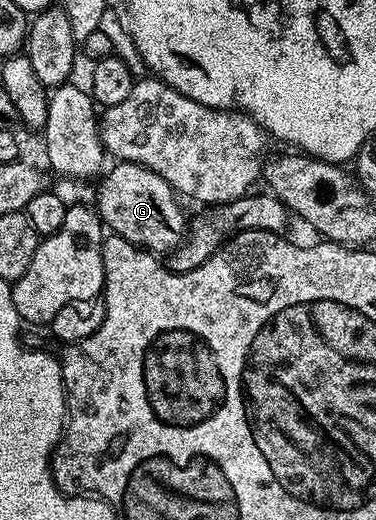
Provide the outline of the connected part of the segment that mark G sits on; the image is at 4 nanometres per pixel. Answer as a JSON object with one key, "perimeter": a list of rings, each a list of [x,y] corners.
{"perimeter":[[[118,162],[98,186],[96,209],[110,234],[118,234],[155,256],[166,256],[186,237],[188,217],[181,204],[179,195],[156,172],[135,162]]]}

